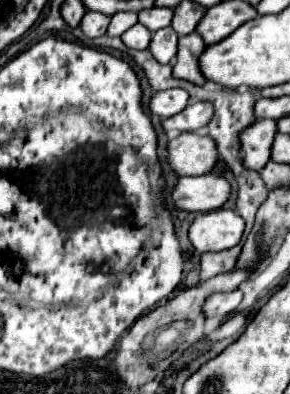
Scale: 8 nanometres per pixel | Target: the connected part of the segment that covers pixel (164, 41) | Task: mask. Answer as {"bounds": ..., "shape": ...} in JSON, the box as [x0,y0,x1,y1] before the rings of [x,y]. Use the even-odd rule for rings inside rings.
{"bounds":[150,26,178,64],"shape":[[[168,26],[154,32],[152,42],[150,42],[150,52],[160,64],[168,64],[176,56],[176,50],[178,50],[176,46],[178,46],[178,34]]]}

